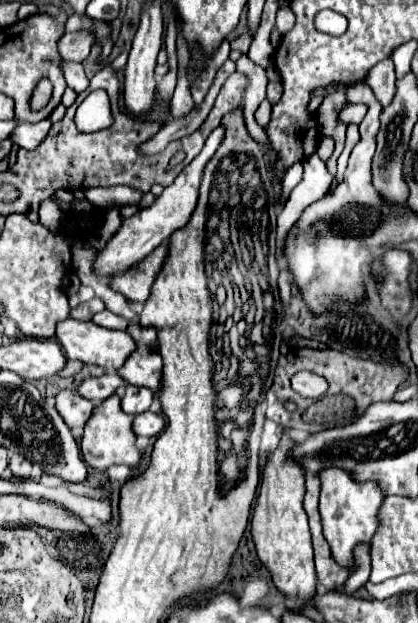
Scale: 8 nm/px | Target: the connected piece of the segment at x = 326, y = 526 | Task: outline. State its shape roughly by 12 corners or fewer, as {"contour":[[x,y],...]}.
{"contour":[[344,468],[318,474],[330,556],[356,570],[354,548],[372,544],[384,492]]}

